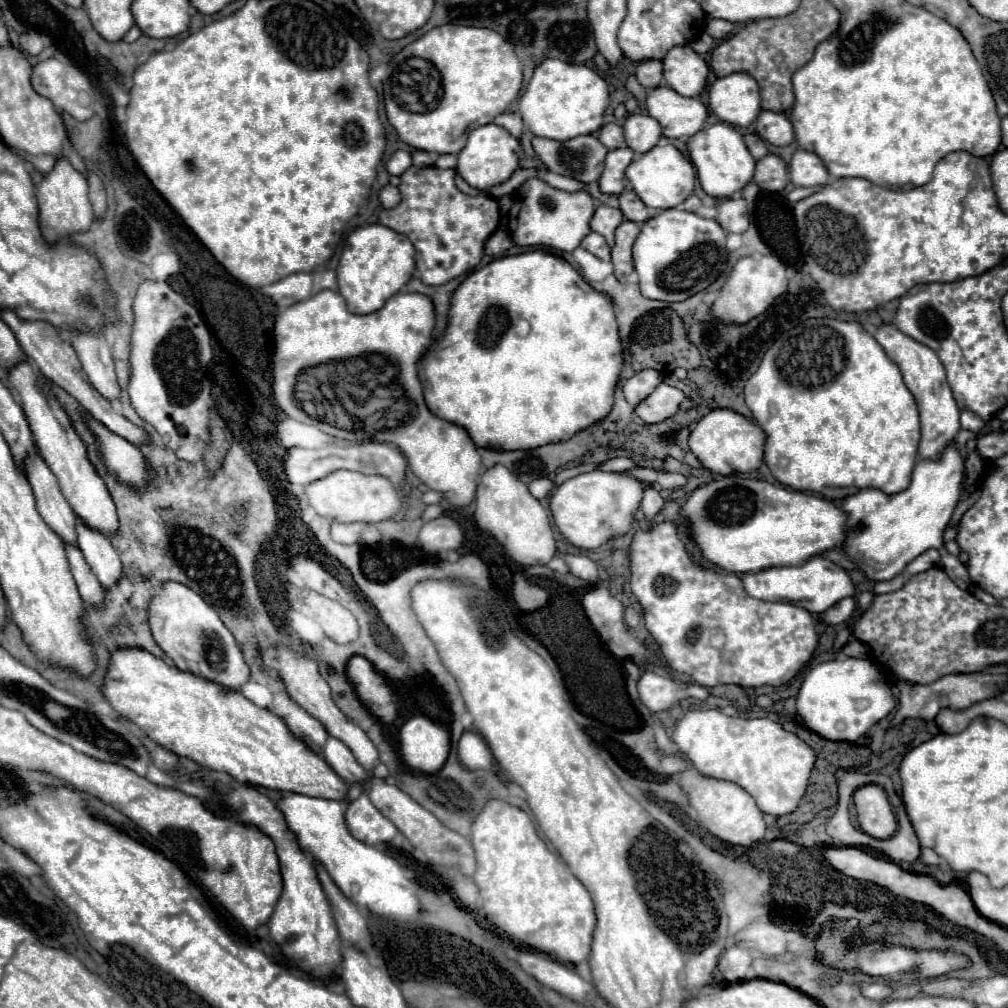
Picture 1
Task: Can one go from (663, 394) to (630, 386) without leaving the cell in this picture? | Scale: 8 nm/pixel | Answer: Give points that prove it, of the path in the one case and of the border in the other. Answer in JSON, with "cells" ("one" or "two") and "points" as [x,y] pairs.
{"cells":"two","points":[[633,406],[638,405],[642,399],[646,399],[660,383],[667,381]]}

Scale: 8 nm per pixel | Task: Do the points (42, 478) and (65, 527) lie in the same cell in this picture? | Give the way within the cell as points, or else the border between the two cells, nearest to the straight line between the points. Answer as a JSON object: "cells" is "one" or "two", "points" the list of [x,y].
{"cells":"one","points":[[62,524]]}

